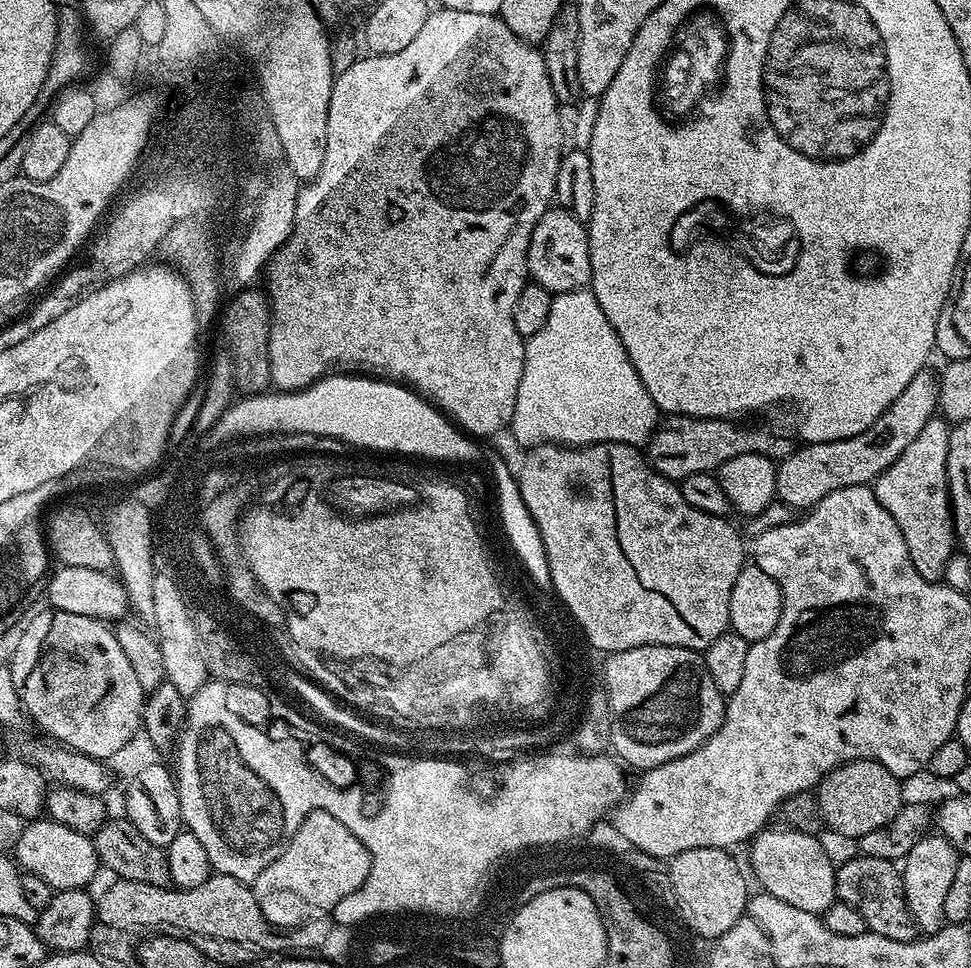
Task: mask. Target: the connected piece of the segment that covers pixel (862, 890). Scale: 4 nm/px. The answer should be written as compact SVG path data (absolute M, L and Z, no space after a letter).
M856 854L853 860L842 863L836 870L836 898L854 906L862 914L864 927L869 932L894 942L910 942L917 939L918 929L906 906L904 878L901 869L893 861Z

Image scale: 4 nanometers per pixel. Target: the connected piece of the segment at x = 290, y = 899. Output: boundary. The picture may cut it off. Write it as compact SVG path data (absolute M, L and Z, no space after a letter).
M311 812L278 858L255 877L251 890L263 916L277 928L290 930L292 926L318 922L331 915L342 898L365 884L371 865L372 855L365 844L344 823L333 816Z

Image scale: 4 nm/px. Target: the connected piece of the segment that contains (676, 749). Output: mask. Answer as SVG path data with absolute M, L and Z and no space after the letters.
M651 644L613 652L605 660L608 661L604 664L602 691L608 695L612 715L610 748L629 769L657 768L674 758L682 758L705 744L716 733L718 726L722 726L726 696L718 690L718 686L714 686L714 678L710 678L710 670L706 670L706 662L699 651Z

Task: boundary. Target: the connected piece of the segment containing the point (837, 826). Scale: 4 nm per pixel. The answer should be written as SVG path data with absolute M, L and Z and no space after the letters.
M855 760L838 766L824 776L815 793L823 823L827 827L829 824L838 835L852 838L888 826L902 805L900 784L897 776L890 774L877 760Z

